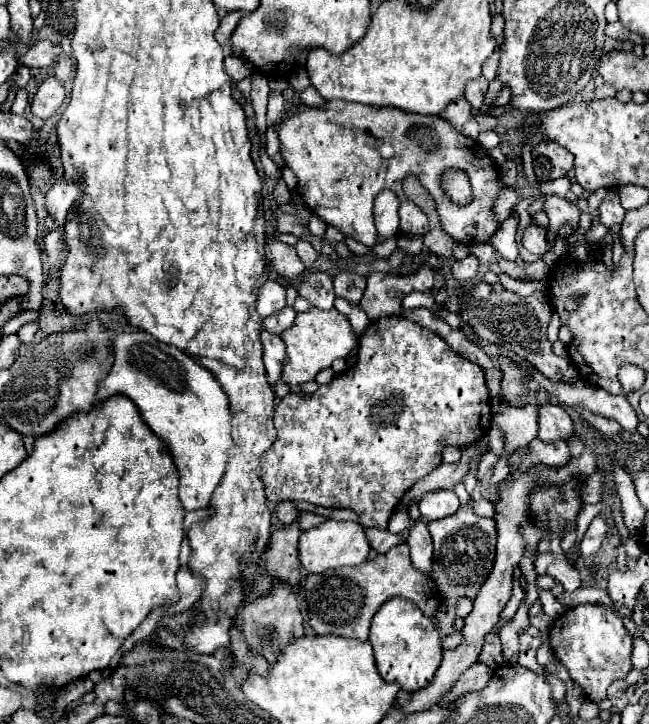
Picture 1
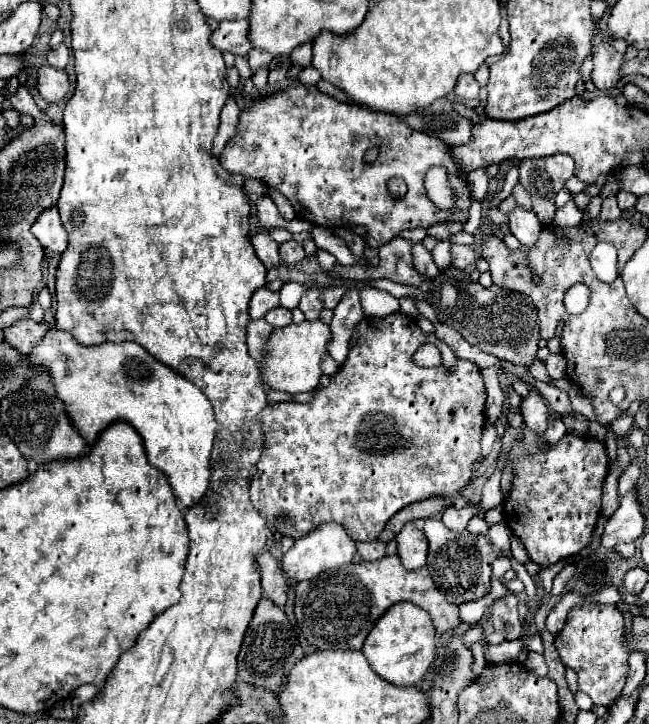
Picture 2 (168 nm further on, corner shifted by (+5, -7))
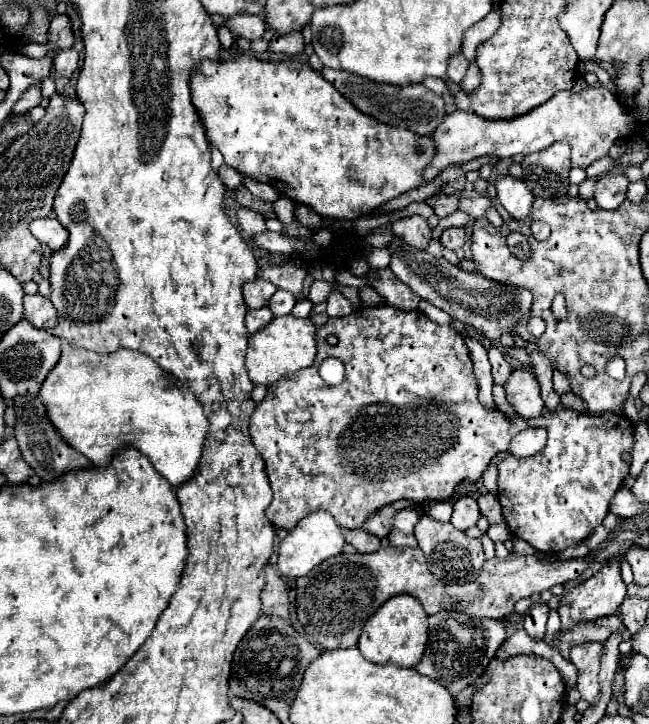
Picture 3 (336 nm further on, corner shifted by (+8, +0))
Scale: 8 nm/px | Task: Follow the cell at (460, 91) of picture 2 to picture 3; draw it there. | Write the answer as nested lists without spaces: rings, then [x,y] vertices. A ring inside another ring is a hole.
[[[456,54],[454,58],[450,58],[450,64],[448,64],[448,78],[452,82],[462,82],[462,78],[466,76],[466,70],[468,70],[468,60],[462,56],[462,54]]]

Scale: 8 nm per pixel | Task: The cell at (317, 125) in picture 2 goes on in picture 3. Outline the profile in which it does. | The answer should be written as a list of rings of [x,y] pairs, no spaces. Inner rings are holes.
[[[242,52],[230,54],[228,60],[220,62],[202,60],[192,74],[190,90],[192,102],[206,126],[208,142],[222,152],[224,164],[232,166],[242,176],[268,182],[282,196],[310,206],[324,218],[358,218],[380,204],[426,184],[422,172],[436,156],[432,138],[360,114],[352,102],[338,94],[338,90],[304,60],[260,62]],[[416,148],[422,148],[422,154],[418,154]]]

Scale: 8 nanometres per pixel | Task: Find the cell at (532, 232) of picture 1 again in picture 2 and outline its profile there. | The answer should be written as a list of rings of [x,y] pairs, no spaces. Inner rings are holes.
[[[515,207],[509,213],[509,229],[523,245],[535,245],[541,233],[541,223],[533,211],[527,211],[523,207]]]

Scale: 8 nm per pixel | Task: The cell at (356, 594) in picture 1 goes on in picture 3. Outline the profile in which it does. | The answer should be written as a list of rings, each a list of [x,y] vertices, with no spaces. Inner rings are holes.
[[[386,546],[372,554],[338,554],[324,560],[316,570],[310,570],[306,576],[296,580],[296,616],[310,642],[322,650],[350,648],[358,644],[360,632],[366,620],[392,596],[410,594],[420,600],[428,616],[434,616],[444,610],[444,584],[430,574],[424,552],[420,548],[394,548]]]

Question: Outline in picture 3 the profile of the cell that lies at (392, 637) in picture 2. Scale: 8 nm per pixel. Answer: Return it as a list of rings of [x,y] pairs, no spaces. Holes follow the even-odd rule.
[[[398,594],[384,602],[378,612],[362,628],[358,650],[374,664],[398,664],[400,668],[414,668],[426,648],[428,640],[428,614],[422,604],[410,594]]]

